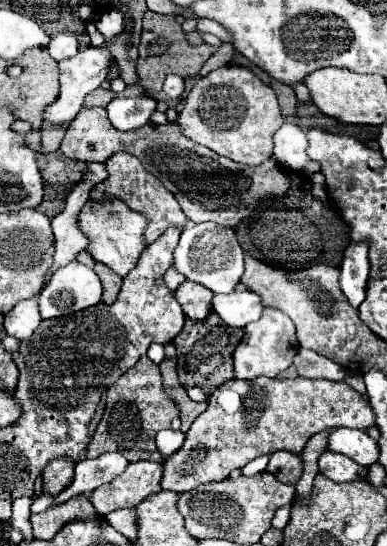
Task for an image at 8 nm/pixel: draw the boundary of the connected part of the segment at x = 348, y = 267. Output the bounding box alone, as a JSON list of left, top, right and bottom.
[340,243,368,307]

